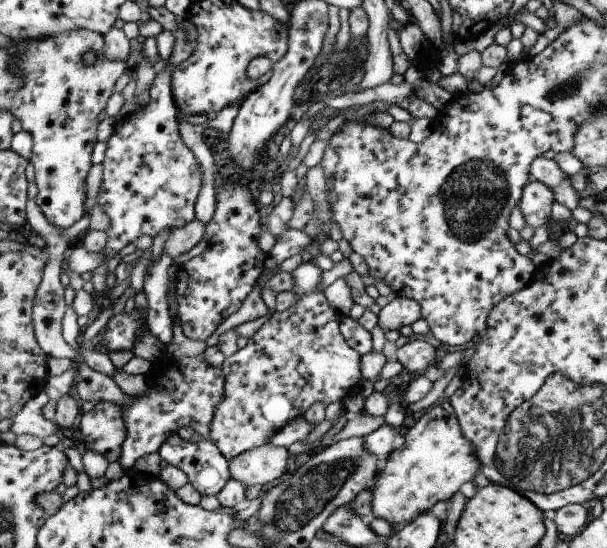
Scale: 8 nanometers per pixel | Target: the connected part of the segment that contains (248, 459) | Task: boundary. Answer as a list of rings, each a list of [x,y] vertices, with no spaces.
[[[268,443],[233,458],[229,466],[232,476],[245,486],[264,486],[287,476],[286,460],[290,454],[286,447]]]

